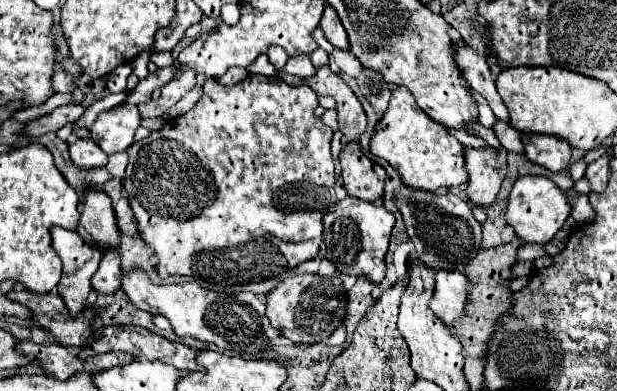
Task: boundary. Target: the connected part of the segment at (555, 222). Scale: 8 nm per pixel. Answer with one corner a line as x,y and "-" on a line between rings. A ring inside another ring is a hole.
518,177
518,181
512,187
506,221
516,229
516,235
524,243
546,243
550,241
558,229
564,225
564,221
570,215
570,203
566,195
558,189
558,185
548,177

